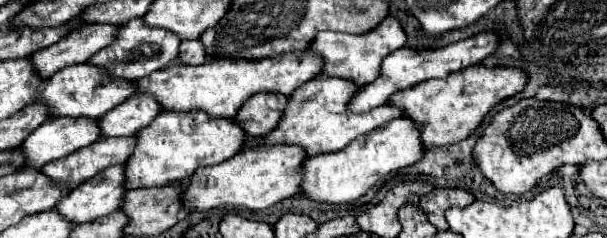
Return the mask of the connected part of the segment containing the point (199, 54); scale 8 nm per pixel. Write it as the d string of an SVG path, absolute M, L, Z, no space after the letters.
M186 40L180 44L178 48L178 60L190 66L198 66L204 62L204 46L200 44L200 40Z

